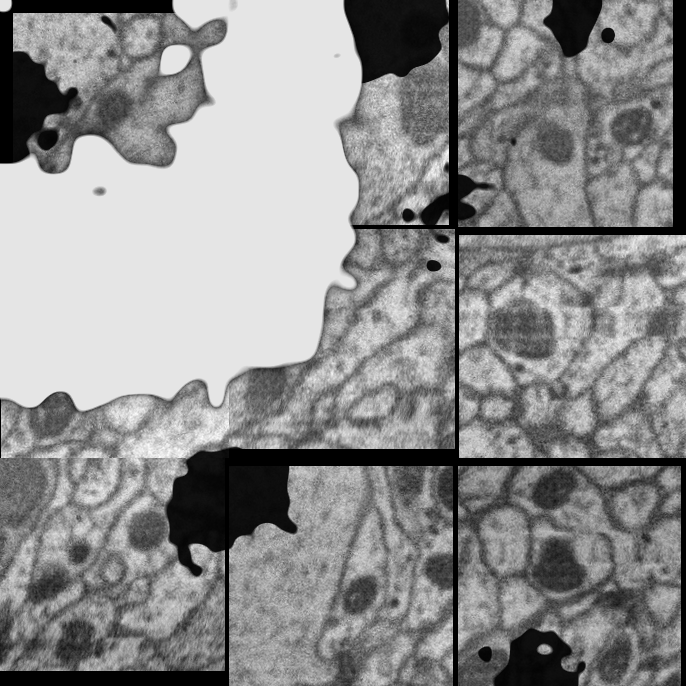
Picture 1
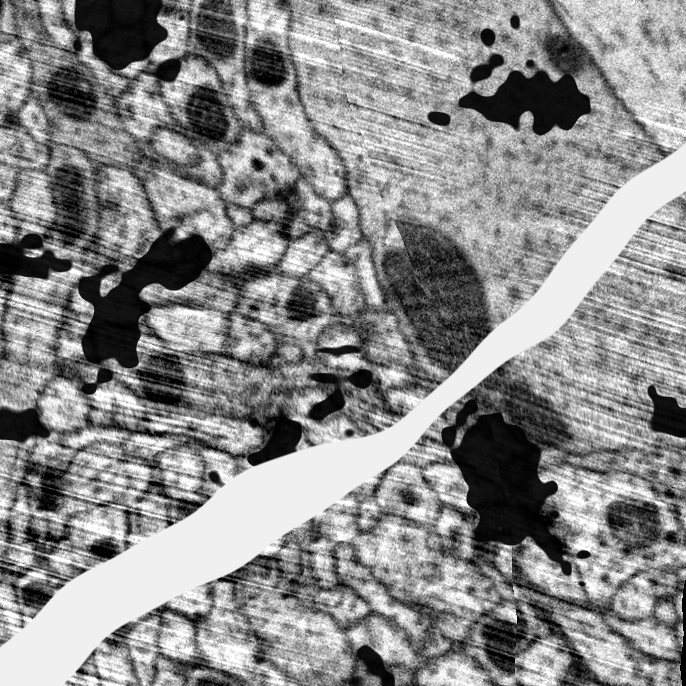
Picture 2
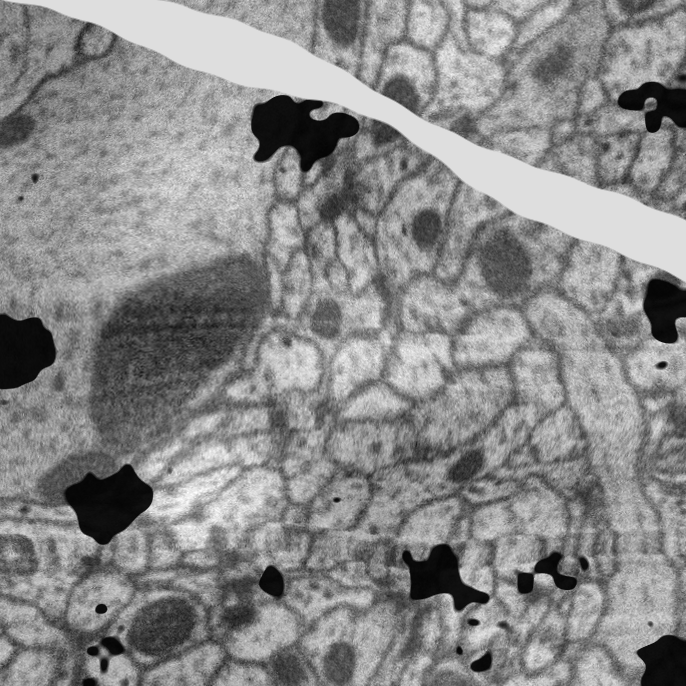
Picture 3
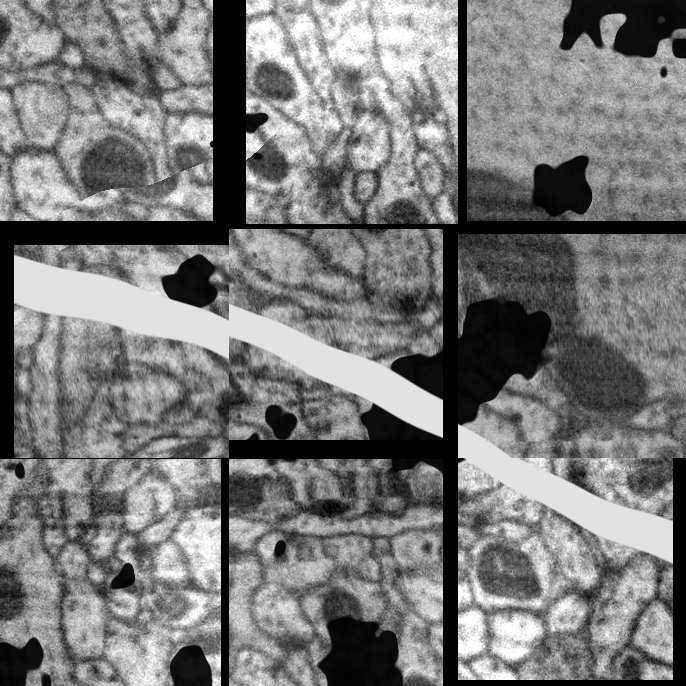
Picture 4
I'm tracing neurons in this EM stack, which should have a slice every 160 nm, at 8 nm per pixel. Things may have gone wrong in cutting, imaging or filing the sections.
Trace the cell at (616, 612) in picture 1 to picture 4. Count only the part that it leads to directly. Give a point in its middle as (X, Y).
(126, 604)

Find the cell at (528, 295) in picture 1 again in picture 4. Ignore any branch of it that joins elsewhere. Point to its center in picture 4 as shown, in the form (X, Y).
(633, 466)

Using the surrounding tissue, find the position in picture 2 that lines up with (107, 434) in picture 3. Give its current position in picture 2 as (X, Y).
(505, 377)

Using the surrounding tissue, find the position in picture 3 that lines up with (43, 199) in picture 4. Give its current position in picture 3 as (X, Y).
(586, 294)

